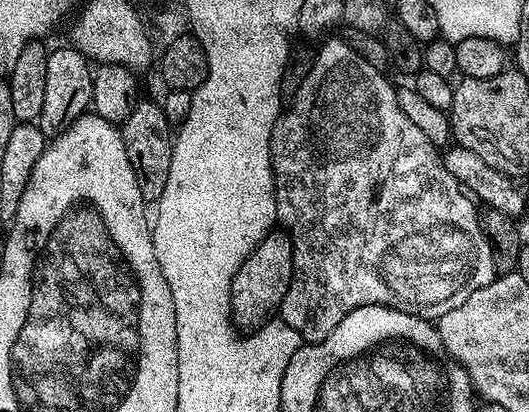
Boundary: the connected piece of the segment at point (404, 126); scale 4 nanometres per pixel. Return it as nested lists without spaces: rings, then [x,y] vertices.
[[[329,37],[327,39],[329,42],[317,52],[316,58],[314,57],[314,61],[312,62],[310,72],[306,76],[306,80],[302,80],[302,84],[298,88],[298,92],[291,95],[290,102],[292,102],[292,107],[290,107],[289,110],[287,107],[287,109],[281,113],[280,117],[276,120],[276,126],[272,129],[274,209],[283,233],[287,234],[288,239],[292,241],[292,279],[286,288],[286,296],[280,305],[278,318],[279,321],[290,324],[290,328],[294,328],[294,332],[298,332],[301,339],[308,344],[320,342],[326,336],[330,336],[330,332],[334,332],[334,328],[338,328],[338,324],[342,324],[342,320],[347,316],[347,314],[354,312],[354,308],[362,308],[363,306],[388,306],[391,310],[401,310],[402,312],[413,314],[419,318],[439,320],[439,318],[446,312],[451,312],[453,308],[458,308],[458,304],[466,304],[466,300],[470,300],[470,296],[474,296],[474,292],[478,292],[478,288],[486,288],[486,284],[490,284],[498,276],[496,269],[494,268],[494,256],[492,255],[492,249],[488,243],[488,237],[484,234],[482,218],[478,213],[478,210],[476,214],[477,203],[469,197],[464,187],[460,185],[459,180],[457,180],[454,176],[450,176],[450,172],[446,172],[441,151],[437,148],[437,146],[435,146],[435,144],[433,144],[430,140],[426,140],[426,135],[422,133],[408,117],[406,117],[406,112],[402,112],[402,108],[398,108],[398,96],[396,95],[397,87],[395,85],[391,86],[391,84],[388,83],[388,78],[386,76],[387,73],[385,73],[383,69],[368,63],[362,55],[358,52],[354,52],[353,48],[348,47],[342,37],[332,37]]]

